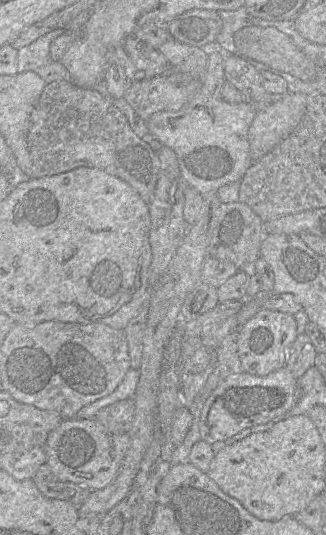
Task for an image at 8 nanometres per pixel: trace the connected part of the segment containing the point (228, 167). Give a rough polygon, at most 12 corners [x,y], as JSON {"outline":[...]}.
{"outline":[[209,54],[201,89],[156,112],[149,131],[203,196],[253,164],[256,110],[222,99],[226,56]]}

